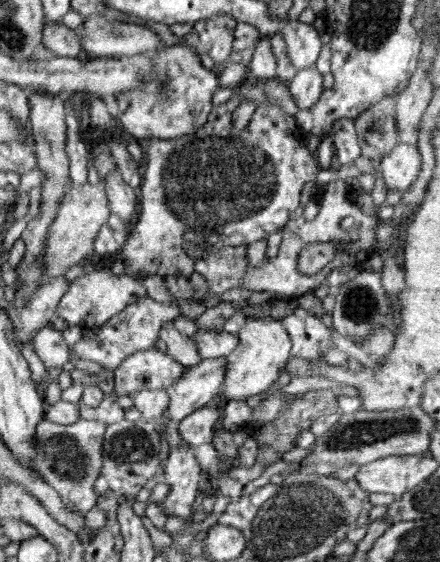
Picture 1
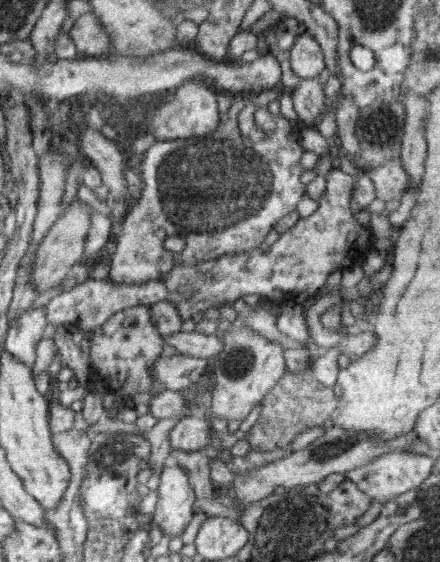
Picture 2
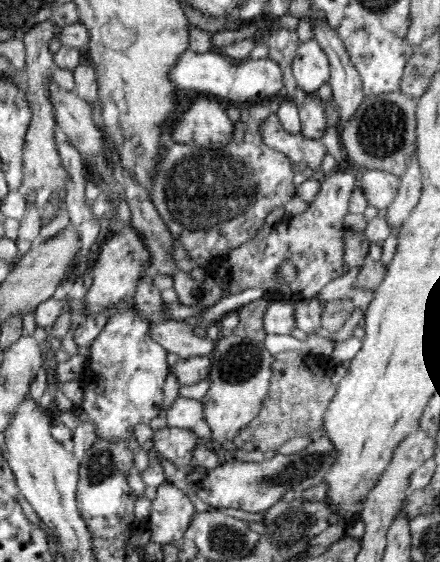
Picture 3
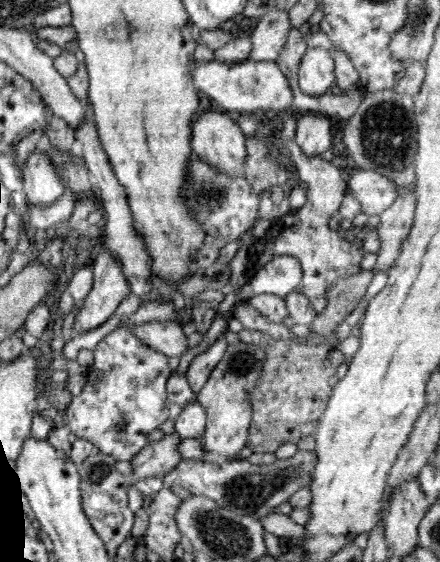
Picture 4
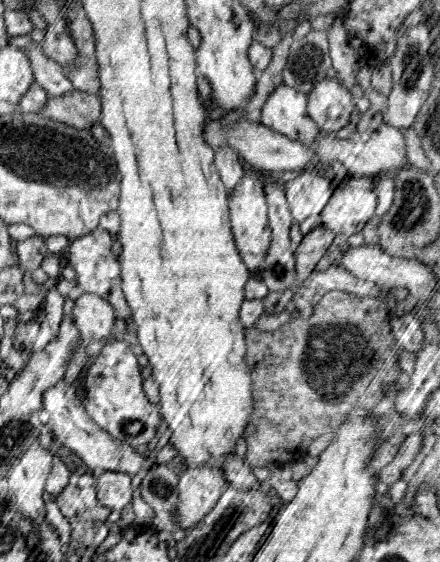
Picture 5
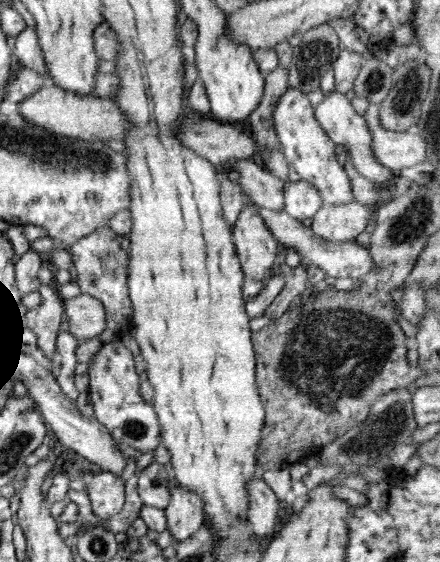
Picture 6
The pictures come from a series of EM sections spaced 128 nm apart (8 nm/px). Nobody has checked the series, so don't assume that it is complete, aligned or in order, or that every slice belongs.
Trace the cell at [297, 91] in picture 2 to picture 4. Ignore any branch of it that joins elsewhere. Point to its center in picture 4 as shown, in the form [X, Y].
[314, 137]

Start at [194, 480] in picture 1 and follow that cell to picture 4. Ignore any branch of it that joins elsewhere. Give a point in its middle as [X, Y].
[155, 552]

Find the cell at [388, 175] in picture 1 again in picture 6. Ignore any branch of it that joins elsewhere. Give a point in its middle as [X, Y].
[341, 223]

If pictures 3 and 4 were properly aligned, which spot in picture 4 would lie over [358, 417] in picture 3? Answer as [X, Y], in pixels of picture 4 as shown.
[358, 417]

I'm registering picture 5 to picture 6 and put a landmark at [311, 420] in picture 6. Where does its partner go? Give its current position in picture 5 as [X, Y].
[311, 420]

